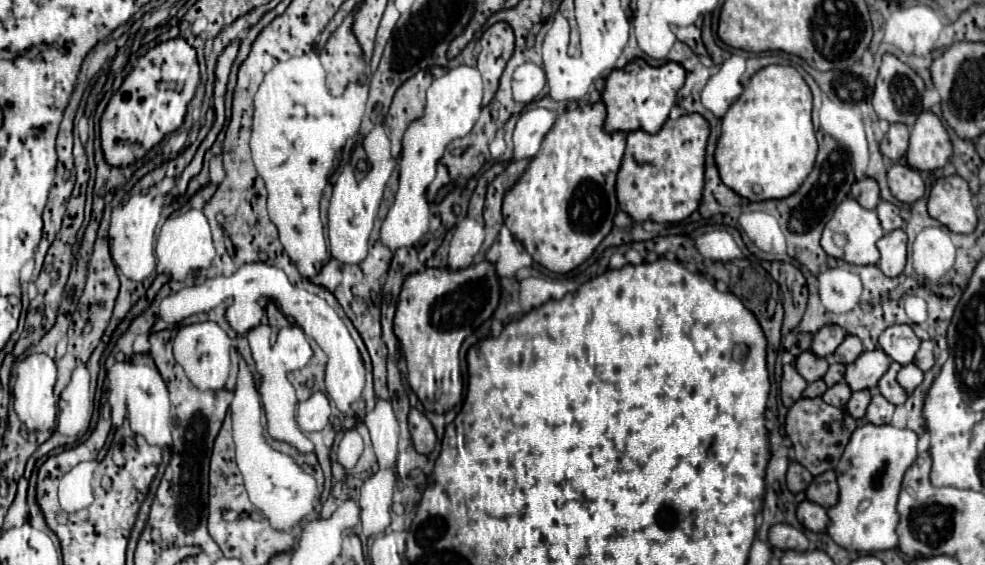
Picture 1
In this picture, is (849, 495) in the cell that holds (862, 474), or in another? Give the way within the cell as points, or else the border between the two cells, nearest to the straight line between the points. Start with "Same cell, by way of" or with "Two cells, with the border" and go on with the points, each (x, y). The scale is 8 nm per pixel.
Same cell, by way of (856, 485)

